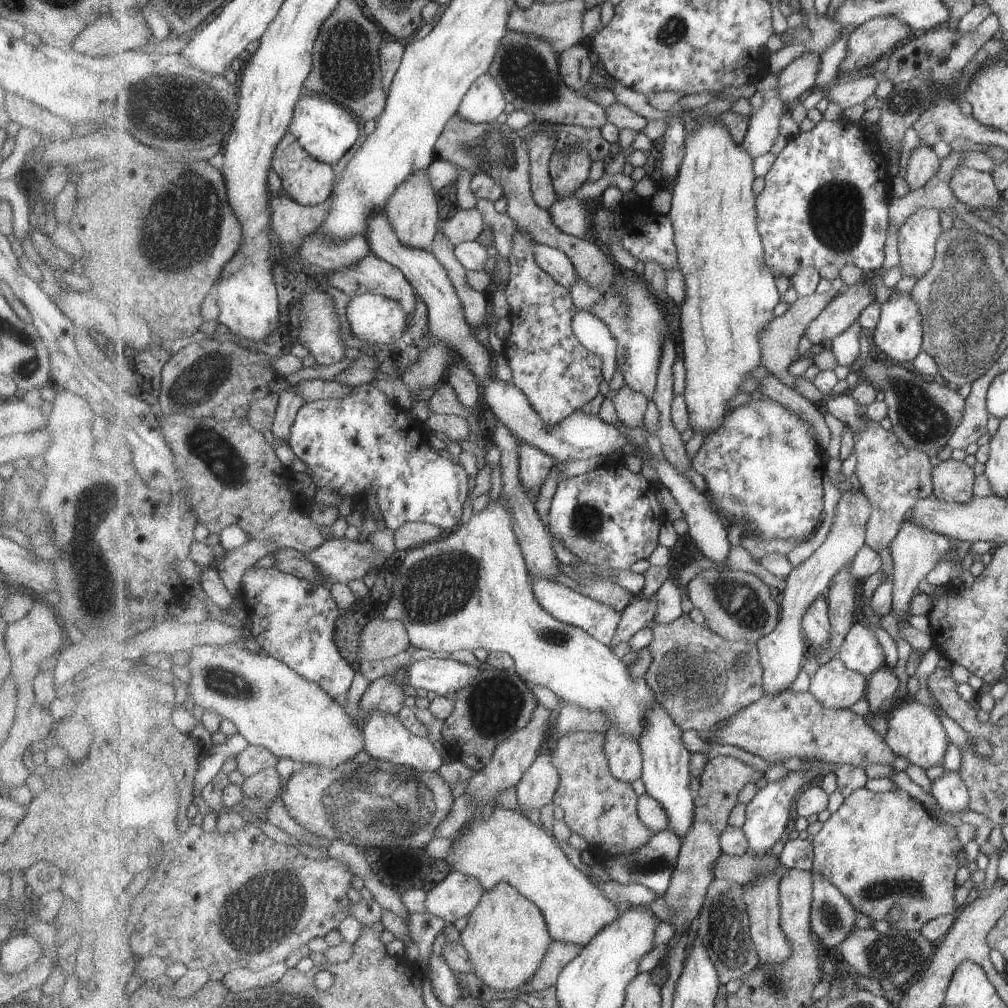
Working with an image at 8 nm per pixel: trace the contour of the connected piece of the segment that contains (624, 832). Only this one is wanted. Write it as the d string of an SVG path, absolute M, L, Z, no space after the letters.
M591 731L567 732L558 738L553 750L553 764L561 770L561 784L557 790L554 804L564 811L564 821L572 832L584 836L588 840L590 849L596 853L598 860L605 862L608 858L615 858L619 854L633 854L653 838L653 830L649 830L640 818L638 812L637 792L631 783L619 780L613 776L609 766L609 759L605 754L606 733Z

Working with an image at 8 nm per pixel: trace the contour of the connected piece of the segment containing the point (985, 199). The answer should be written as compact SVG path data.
M959 167L951 179L951 188L955 196L973 210L997 208L1001 202L1002 192L992 173Z

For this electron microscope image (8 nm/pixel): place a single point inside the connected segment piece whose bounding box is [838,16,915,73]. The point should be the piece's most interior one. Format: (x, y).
(870, 42)

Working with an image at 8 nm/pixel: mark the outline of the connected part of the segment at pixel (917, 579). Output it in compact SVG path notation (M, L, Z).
M907 519L890 547L895 566L892 610L896 615L898 623L900 623L901 620L907 620L907 616L910 616L909 610L911 610L911 602L913 602L913 599L916 597L915 590L919 588L919 584L921 584L923 580L926 580L925 576L927 576L941 560L945 560L945 558L951 556L951 552L953 552L953 539L939 534L939 532L931 532L927 530L924 525Z

